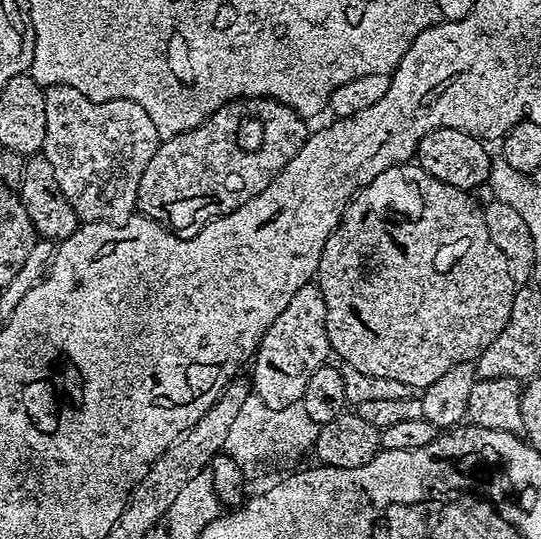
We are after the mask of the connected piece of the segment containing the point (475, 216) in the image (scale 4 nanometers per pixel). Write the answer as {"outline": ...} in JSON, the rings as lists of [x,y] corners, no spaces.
{"outline":[[[415,163],[395,165],[382,175],[378,175],[369,185],[363,185],[355,197],[349,201],[340,216],[338,227],[326,239],[326,247],[322,251],[318,284],[322,291],[322,299],[326,303],[326,335],[328,348],[341,358],[343,364],[354,367],[366,375],[383,375],[385,379],[398,379],[398,383],[406,383],[413,390],[422,391],[434,379],[446,375],[450,367],[463,361],[475,362],[476,358],[506,327],[510,319],[510,311],[514,303],[517,286],[510,279],[510,271],[506,267],[506,259],[502,251],[498,251],[494,239],[490,239],[490,231],[486,231],[486,219],[481,202],[476,202],[471,192],[450,187],[434,175],[427,173],[423,167]]]}

